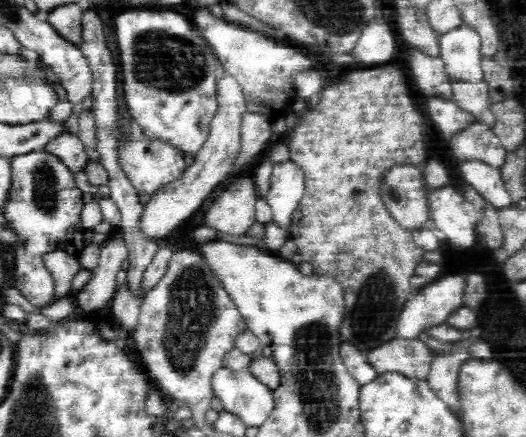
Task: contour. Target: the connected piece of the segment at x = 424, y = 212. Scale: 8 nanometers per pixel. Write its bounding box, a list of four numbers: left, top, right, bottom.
[377,163,430,232]

